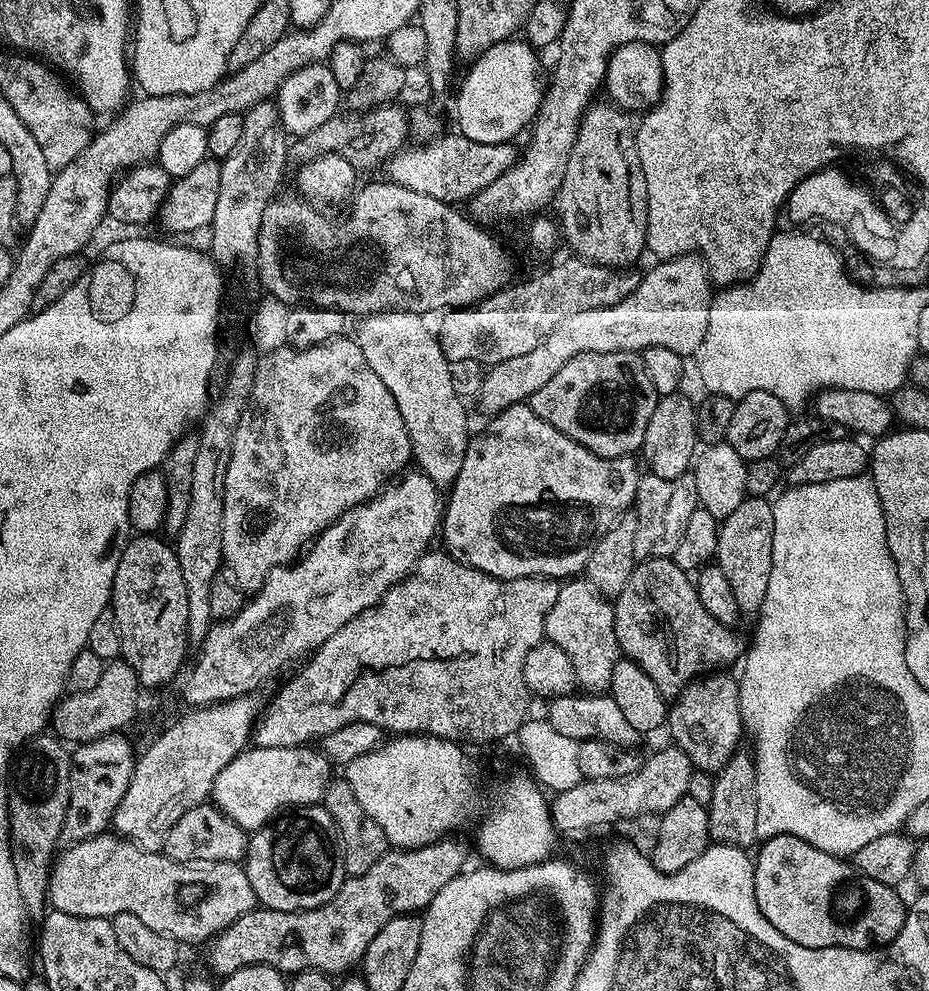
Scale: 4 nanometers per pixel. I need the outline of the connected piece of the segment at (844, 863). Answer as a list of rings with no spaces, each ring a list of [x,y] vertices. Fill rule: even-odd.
[[[790,835],[767,837],[755,849],[752,869],[754,870],[754,898],[758,902],[758,910],[762,910],[766,922],[770,922],[770,926],[774,926],[774,930],[778,930],[778,934],[790,938],[790,942],[794,942],[798,946],[806,946],[807,948],[863,948],[865,950],[882,948],[891,944],[892,939],[900,933],[904,925],[906,904],[900,901],[898,894],[900,892],[895,887],[882,885],[880,882],[876,882],[874,878],[864,876],[847,859],[831,856],[826,850],[818,850],[818,846],[810,846],[810,842],[806,842],[802,838],[794,838]]]

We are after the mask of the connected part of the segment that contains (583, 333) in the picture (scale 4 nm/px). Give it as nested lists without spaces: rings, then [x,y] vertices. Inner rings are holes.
[[[689,254],[675,256],[673,260],[660,260],[648,273],[645,271],[641,275],[636,289],[622,302],[598,310],[581,310],[571,318],[566,318],[562,326],[558,326],[546,339],[538,342],[538,346],[534,346],[530,354],[521,354],[519,358],[510,358],[510,362],[491,365],[487,369],[488,377],[480,384],[480,404],[488,412],[504,412],[515,404],[523,405],[572,359],[591,352],[624,351],[640,354],[650,346],[666,346],[666,350],[674,350],[674,354],[679,356],[695,357],[702,346],[702,338],[706,338],[706,322],[710,322],[713,295],[714,285],[708,275],[708,267],[699,255]]]

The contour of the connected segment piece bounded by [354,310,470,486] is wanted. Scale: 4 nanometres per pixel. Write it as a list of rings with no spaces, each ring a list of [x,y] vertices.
[[[381,312],[374,316],[362,316],[355,321],[356,333],[354,339],[362,350],[362,358],[382,378],[386,390],[394,398],[398,406],[398,414],[402,414],[402,422],[408,431],[412,443],[412,454],[415,463],[425,476],[430,477],[437,486],[455,485],[458,474],[462,470],[464,455],[468,449],[470,433],[468,433],[468,416],[464,413],[464,404],[456,393],[456,384],[452,381],[453,365],[444,357],[440,348],[437,333],[424,325],[425,317],[420,314],[406,312]]]

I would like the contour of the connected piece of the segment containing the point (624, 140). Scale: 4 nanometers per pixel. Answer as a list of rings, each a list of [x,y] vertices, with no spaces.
[[[593,102],[584,110],[580,129],[566,162],[566,174],[554,201],[560,207],[560,228],[581,260],[589,260],[607,268],[631,269],[640,255],[645,255],[648,242],[648,191],[642,174],[642,158],[638,158],[636,128],[631,115],[611,102]]]

